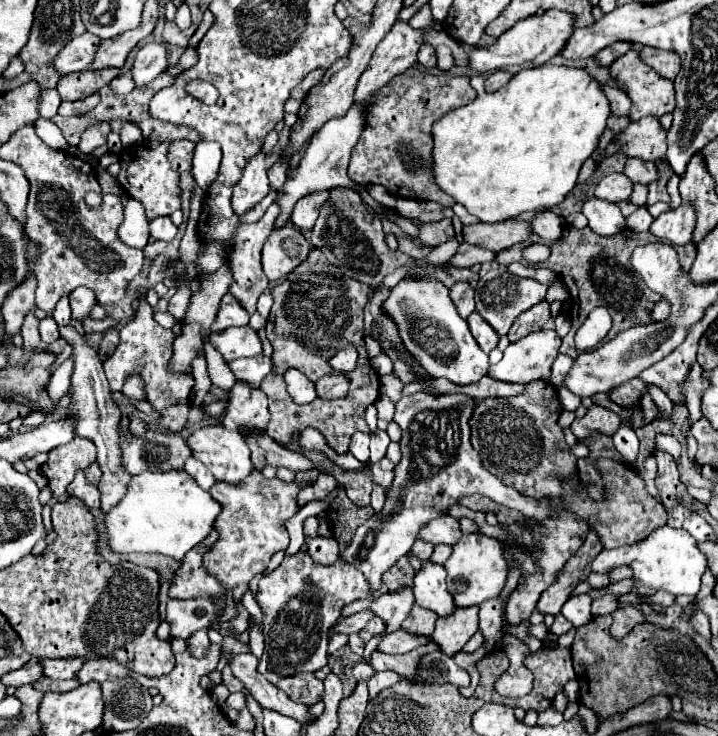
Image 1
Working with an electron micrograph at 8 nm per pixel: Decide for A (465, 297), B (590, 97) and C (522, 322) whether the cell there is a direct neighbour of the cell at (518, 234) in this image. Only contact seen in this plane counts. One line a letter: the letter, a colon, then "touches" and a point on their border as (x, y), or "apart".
A: apart
B: touches (495, 222)
C: apart

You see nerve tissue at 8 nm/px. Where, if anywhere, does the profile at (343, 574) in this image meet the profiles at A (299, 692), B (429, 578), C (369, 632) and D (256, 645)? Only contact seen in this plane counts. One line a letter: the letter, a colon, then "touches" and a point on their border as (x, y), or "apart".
A: touches (295, 675)
B: apart
C: apart
D: touches (264, 645)

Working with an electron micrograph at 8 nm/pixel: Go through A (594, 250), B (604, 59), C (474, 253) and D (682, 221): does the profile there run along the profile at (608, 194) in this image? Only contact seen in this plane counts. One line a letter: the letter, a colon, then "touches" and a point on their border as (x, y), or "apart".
A: apart
B: apart
C: apart
D: apart

